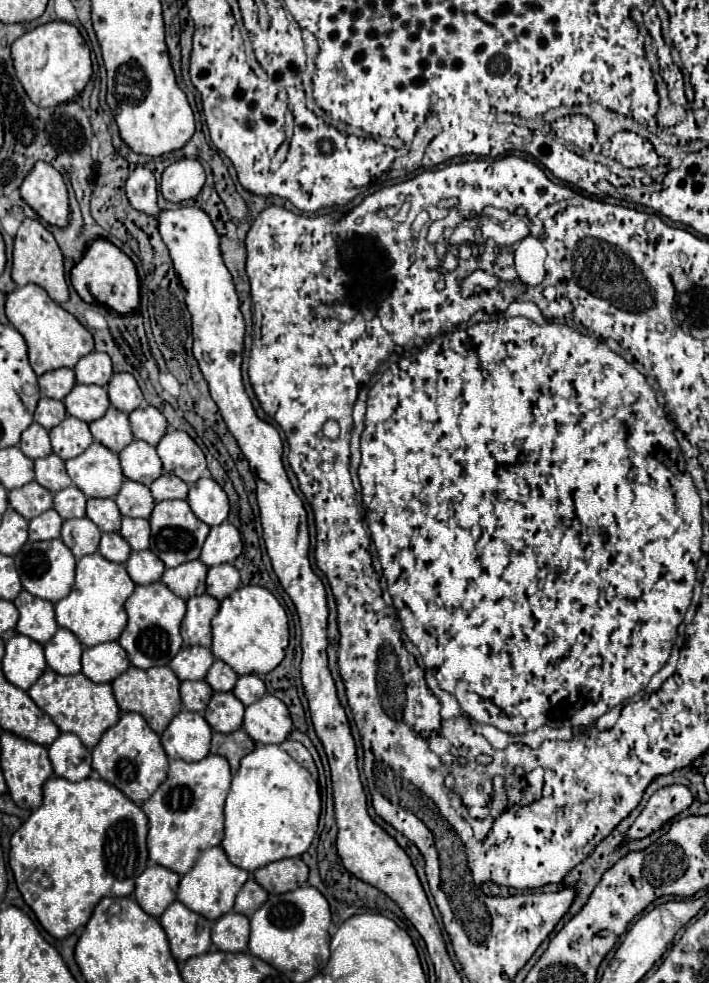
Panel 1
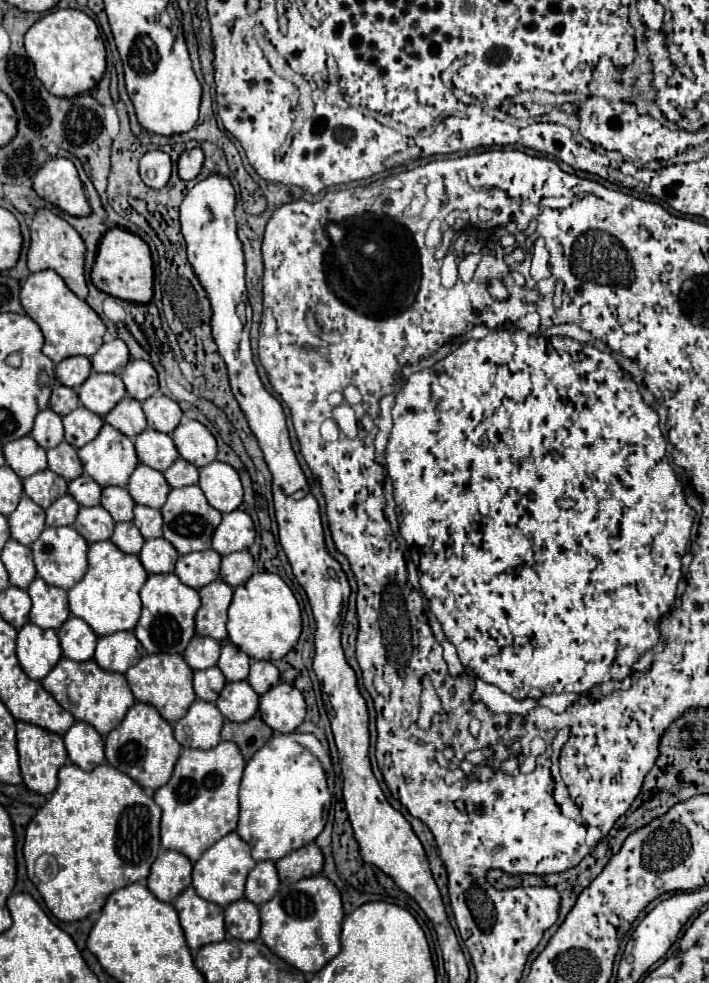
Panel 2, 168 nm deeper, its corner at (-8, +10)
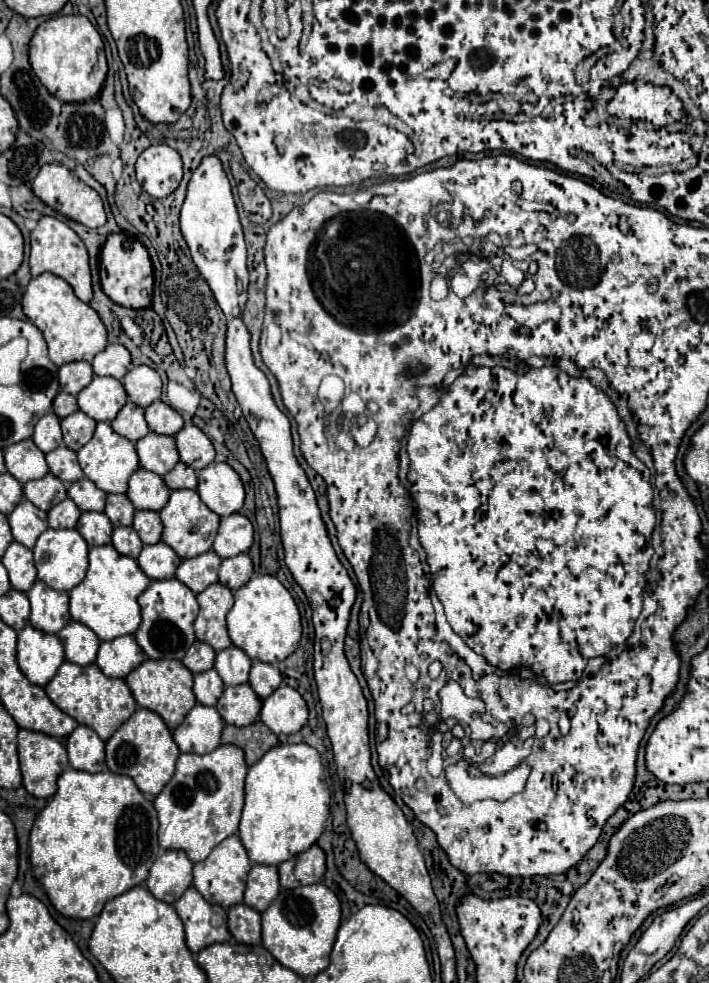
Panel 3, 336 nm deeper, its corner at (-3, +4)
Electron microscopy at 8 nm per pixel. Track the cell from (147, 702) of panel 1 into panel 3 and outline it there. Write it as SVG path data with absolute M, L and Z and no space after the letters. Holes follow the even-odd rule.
M146 659L142 665L138 665L128 677L126 683L140 707L152 709L158 715L162 715L164 723L170 731L174 731L186 717L186 713L196 705L196 695L192 693L194 675L176 659Z

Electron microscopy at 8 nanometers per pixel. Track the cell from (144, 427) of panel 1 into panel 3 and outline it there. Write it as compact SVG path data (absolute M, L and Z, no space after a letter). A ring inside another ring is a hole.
M160 399L146 407L146 421L148 427L160 435L176 435L184 427L184 419L180 417L180 413Z

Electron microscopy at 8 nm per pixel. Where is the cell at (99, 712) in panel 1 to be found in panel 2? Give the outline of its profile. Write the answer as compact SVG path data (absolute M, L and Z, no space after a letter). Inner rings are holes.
M61 657L59 663L49 671L49 675L41 679L41 685L47 689L47 693L55 697L55 701L63 709L67 709L77 721L83 721L95 727L95 731L101 737L105 737L111 729L115 729L115 725L123 721L127 711L135 703L125 677L121 673L111 673L101 669L93 659L79 663L79 661Z

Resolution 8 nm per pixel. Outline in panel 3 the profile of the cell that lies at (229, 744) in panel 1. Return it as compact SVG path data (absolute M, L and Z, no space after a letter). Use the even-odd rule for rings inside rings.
M256 721L248 727L226 725L222 731L222 743L232 743L236 747L242 747L246 753L246 763L254 765L280 741L278 735L274 735L262 721Z

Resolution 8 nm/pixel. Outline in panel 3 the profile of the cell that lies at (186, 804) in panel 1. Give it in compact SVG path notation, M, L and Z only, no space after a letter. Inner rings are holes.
M220 745L206 755L182 753L176 761L174 777L154 799L160 821L160 847L182 849L190 855L192 863L198 863L204 861L220 841L234 835L244 805L246 771L244 751L234 745Z

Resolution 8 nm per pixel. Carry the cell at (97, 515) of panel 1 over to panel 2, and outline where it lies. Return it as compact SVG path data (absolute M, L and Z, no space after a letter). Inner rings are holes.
M105 487L101 493L101 507L105 507L113 521L133 521L135 501L125 487Z

